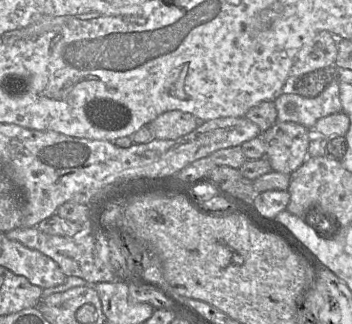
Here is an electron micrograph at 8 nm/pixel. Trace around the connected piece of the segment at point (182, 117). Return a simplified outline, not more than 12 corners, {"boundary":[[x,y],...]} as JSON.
{"boundary":[[172,110],[148,127],[154,139],[175,140],[199,123],[190,113]]}

